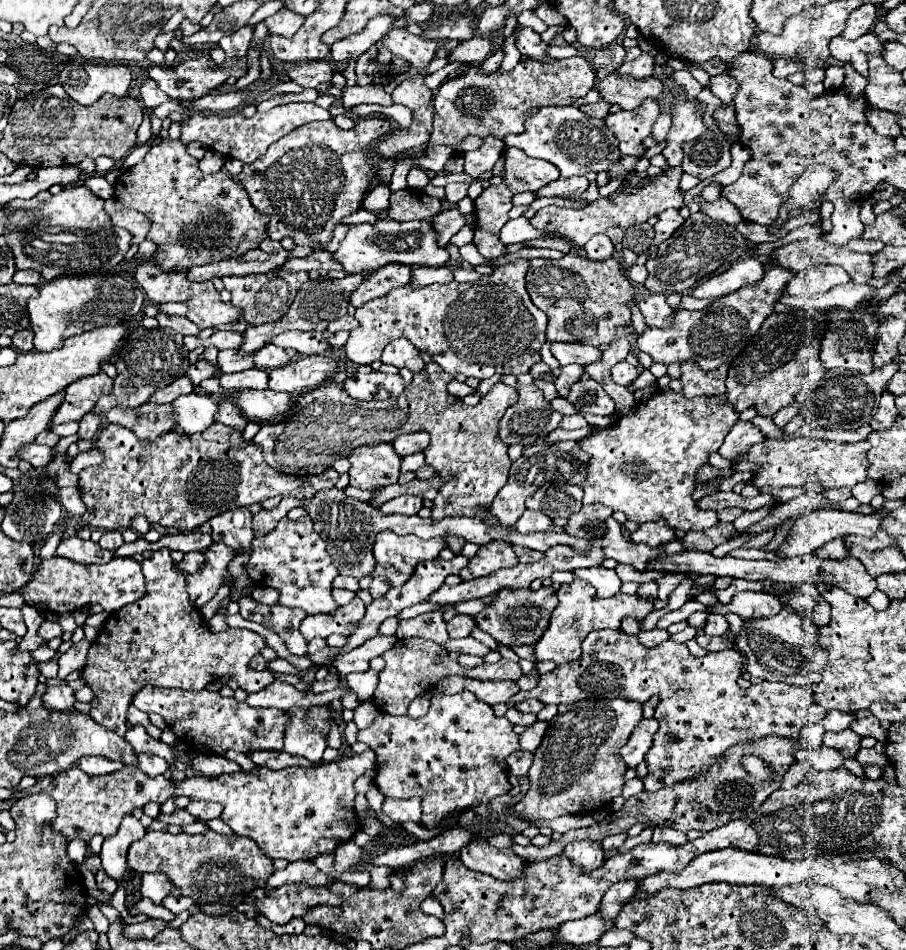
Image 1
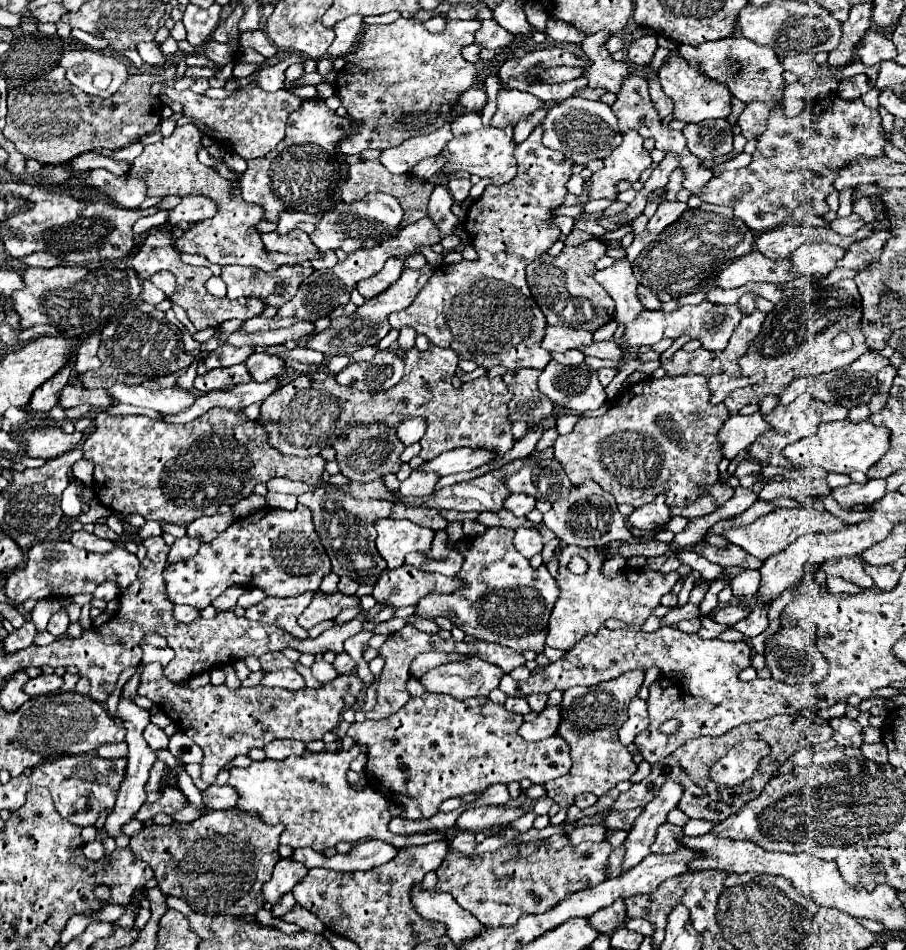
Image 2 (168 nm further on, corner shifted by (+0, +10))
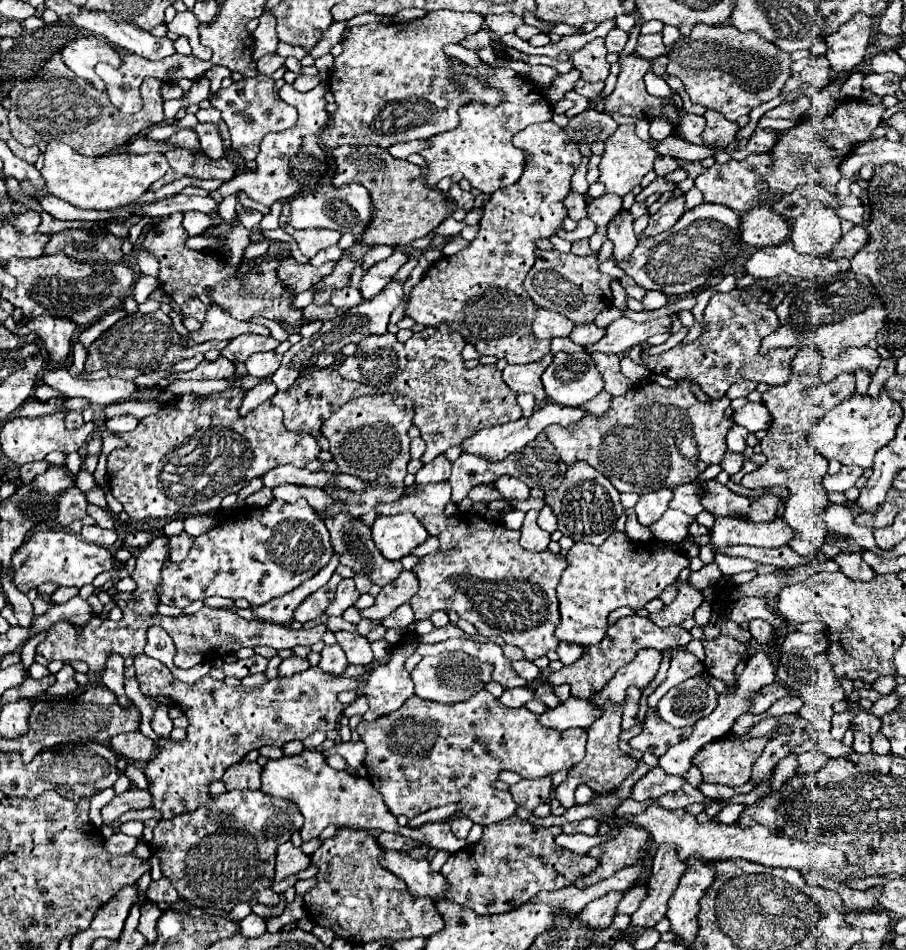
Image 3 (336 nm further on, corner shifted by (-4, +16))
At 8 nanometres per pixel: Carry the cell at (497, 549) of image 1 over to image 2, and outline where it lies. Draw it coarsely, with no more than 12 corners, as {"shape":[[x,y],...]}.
{"shape":[[513,530],[467,538],[453,594],[415,614],[543,652],[559,586]]}

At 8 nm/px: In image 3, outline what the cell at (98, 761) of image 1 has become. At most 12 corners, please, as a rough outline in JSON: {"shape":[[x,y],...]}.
{"shape":[[127,732],[109,740],[117,754],[149,762],[153,742],[141,732]]}

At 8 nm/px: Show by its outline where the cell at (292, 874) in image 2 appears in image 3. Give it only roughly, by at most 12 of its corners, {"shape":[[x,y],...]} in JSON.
{"shape":[[291,842],[277,848],[275,882],[305,870],[309,856]]}

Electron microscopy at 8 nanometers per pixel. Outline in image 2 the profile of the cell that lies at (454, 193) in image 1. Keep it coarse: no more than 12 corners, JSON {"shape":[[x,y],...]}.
{"shape":[[451,180],[449,194],[457,204],[469,198],[469,180]]}

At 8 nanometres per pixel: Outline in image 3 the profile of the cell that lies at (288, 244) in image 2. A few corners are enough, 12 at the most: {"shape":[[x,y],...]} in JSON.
{"shape":[[281,228],[299,244],[307,258],[337,244],[341,234],[333,230]]}

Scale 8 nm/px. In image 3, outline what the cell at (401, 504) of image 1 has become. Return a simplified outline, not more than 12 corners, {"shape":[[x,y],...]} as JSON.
{"shape":[[437,456],[415,474],[415,484],[443,482],[451,462]]}

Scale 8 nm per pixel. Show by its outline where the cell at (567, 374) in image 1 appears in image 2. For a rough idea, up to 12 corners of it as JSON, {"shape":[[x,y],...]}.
{"shape":[[569,350],[551,354],[563,366],[577,366],[585,360],[583,352]]}

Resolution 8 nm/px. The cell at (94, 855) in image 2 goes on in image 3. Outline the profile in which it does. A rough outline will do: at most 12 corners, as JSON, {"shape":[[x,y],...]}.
{"shape":[[113,834],[103,846],[109,854],[135,850],[137,838]]}

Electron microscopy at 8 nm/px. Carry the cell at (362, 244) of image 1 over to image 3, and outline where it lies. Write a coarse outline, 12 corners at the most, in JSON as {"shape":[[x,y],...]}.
{"shape":[[361,184],[323,186],[291,200],[293,228],[357,240],[375,218]]}

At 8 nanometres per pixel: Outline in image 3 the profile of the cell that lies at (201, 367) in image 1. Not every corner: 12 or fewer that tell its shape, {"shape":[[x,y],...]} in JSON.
{"shape":[[257,334],[231,340],[221,356],[233,364],[255,352],[275,350],[277,340]]}

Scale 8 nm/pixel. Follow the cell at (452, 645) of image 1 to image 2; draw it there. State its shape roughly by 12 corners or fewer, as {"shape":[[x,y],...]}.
{"shape":[[407,618],[411,626],[421,632],[439,634],[439,626],[433,620]]}

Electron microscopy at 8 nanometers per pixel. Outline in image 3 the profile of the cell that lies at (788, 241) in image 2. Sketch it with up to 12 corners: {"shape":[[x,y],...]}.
{"shape":[[769,208],[741,214],[741,238],[785,244],[789,222]]}

